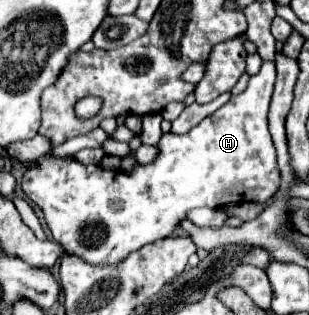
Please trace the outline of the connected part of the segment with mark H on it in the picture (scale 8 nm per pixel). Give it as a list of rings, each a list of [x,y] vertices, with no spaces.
[[[263,62],[261,70],[249,78],[249,84],[247,88],[239,94],[239,96],[231,96],[231,100],[221,106],[217,112],[209,114],[207,118],[203,118],[195,128],[191,128],[187,134],[163,134],[157,148],[159,148],[159,154],[157,158],[151,162],[151,164],[135,164],[131,172],[125,172],[125,170],[105,170],[97,164],[81,164],[81,162],[75,162],[71,156],[67,158],[51,158],[49,154],[45,154],[39,162],[39,168],[29,168],[23,176],[23,182],[21,182],[21,188],[23,192],[27,194],[27,198],[31,202],[35,202],[43,214],[45,214],[45,220],[49,224],[49,230],[53,234],[53,238],[67,248],[67,252],[71,254],[77,254],[81,258],[85,258],[87,262],[93,262],[93,264],[117,264],[121,262],[121,258],[125,258],[125,254],[133,252],[133,250],[139,250],[141,246],[149,244],[149,242],[155,242],[155,240],[161,240],[161,238],[167,238],[173,234],[173,230],[177,230],[181,226],[183,220],[187,220],[187,212],[195,210],[195,208],[201,208],[201,206],[207,206],[207,208],[223,208],[223,206],[229,206],[229,204],[243,204],[243,202],[265,202],[269,200],[275,192],[277,192],[277,182],[281,182],[279,174],[277,174],[277,154],[273,150],[273,142],[271,142],[271,134],[269,134],[269,128],[267,128],[267,112],[269,112],[269,98],[273,94],[273,84],[275,84],[275,64],[273,62]]]

